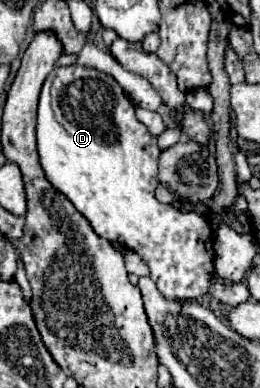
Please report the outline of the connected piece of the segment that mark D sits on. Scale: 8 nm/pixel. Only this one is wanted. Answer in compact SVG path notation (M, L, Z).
M82 65L56 67L46 77L40 91L36 137L40 163L46 171L48 181L74 203L74 207L90 221L92 229L100 237L112 243L122 243L142 257L142 261L150 269L150 279L158 285L164 299L190 301L210 291L216 257L210 237L210 225L202 215L196 215L196 211L182 213L172 205L156 201L154 191L158 185L160 155L156 137L144 123L136 119L132 101L128 101L126 93L120 89L114 77L108 77L106 73L100 73L96 69L84 69Z

